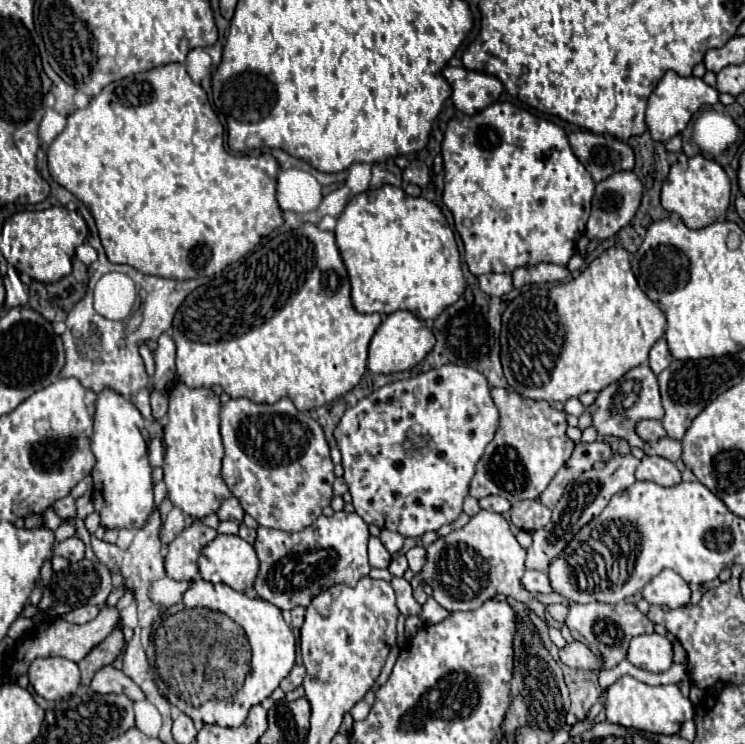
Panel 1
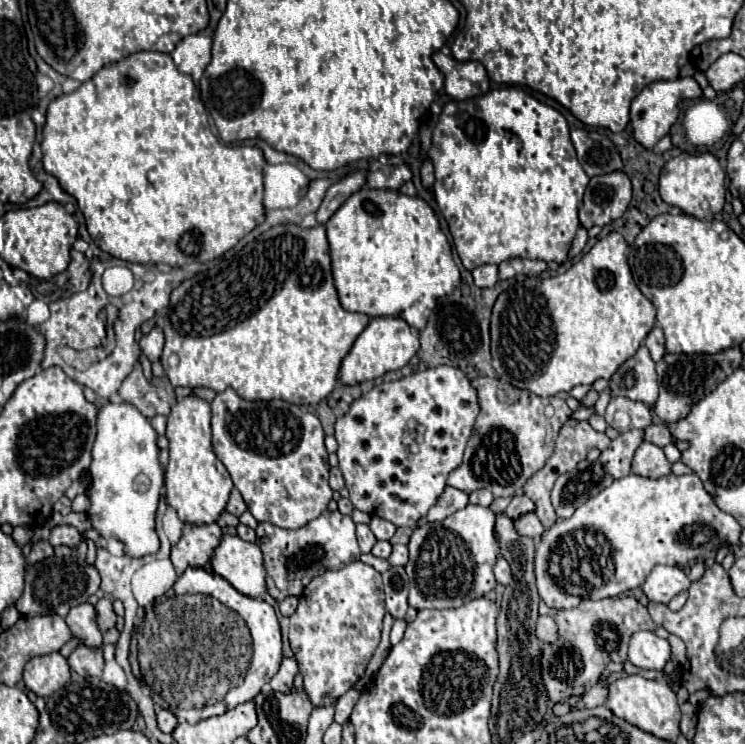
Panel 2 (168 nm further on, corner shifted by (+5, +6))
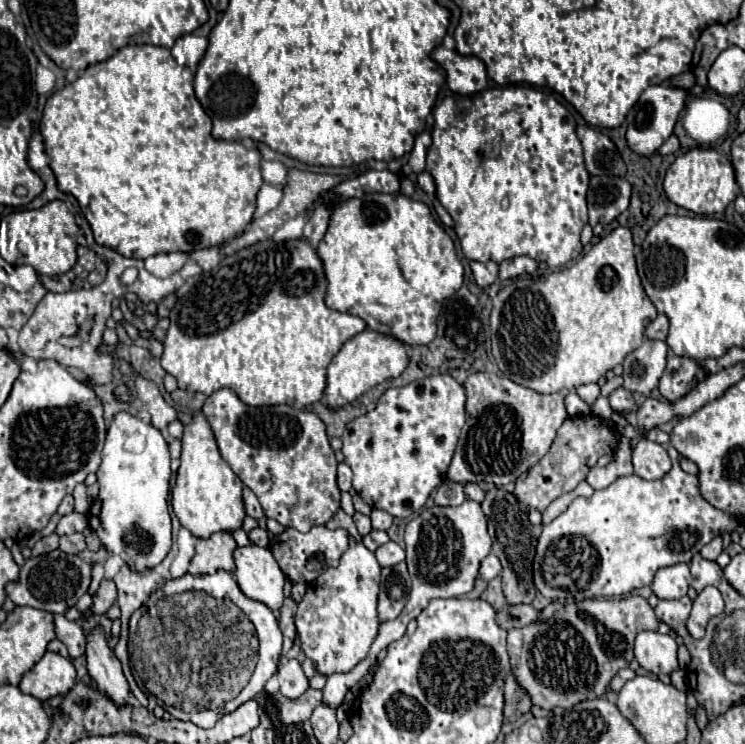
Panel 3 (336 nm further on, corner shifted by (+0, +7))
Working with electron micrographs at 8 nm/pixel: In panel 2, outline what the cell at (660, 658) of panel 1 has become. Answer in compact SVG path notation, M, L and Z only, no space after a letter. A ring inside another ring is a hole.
M638 631L630 637L628 661L640 669L662 671L670 661L670 645L652 631Z

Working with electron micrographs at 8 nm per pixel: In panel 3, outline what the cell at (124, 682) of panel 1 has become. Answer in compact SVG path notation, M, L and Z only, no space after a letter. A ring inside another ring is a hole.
M53 614L53 622L55 622L55 636L67 646L69 656L79 658L81 654L85 654L85 634L81 630L81 624L69 622L65 616L59 614Z

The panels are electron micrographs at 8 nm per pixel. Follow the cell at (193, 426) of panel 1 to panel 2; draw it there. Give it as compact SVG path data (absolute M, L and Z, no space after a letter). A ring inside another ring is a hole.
M196 395L180 399L176 405L172 405L168 415L166 439L170 441L170 463L164 473L166 501L186 523L214 523L224 511L228 495L234 487L226 467L214 455L210 417L210 403Z

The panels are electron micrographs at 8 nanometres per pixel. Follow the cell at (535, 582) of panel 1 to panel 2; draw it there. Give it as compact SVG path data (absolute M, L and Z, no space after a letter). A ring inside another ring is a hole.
M498 559L498 565L494 567L494 575L496 575L496 581L502 583L502 585L508 585L514 581L514 575L512 575L512 567L506 559Z

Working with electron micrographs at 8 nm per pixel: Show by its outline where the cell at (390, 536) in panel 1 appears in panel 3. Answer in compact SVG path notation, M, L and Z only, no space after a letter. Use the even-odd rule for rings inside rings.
M373 508L371 510L371 522L373 522L375 530L389 530L391 524L393 524L393 516L389 512L385 512L385 510Z

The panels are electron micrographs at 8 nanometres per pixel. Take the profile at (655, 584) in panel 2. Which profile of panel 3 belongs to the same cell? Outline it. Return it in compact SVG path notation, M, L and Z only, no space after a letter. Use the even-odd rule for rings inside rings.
M675 564L675 566L661 568L655 574L651 588L657 594L657 598L677 600L677 598L683 598L687 594L689 584L691 584L689 566L687 564Z

